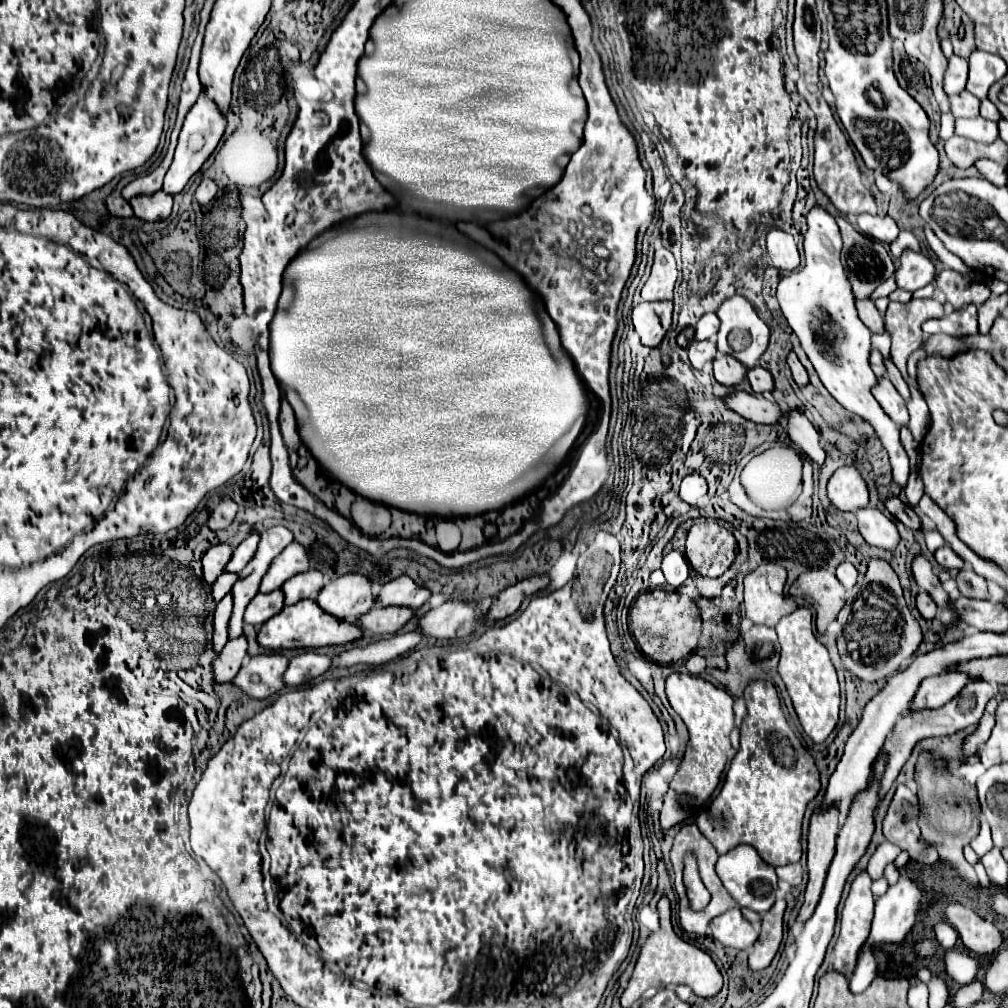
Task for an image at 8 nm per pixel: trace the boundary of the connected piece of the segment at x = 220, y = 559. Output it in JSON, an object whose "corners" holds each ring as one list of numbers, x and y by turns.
{"corners":[[219,543,211,547,203,555,203,579,207,583,215,583,215,579,225,571,225,563,229,563,233,555,233,547,227,543]]}

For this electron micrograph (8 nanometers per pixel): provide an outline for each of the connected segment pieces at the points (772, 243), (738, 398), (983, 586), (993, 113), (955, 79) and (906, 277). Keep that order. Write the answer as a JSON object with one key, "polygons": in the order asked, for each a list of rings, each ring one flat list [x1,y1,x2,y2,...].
{"polygons":[[[771,229,767,233,767,253,771,265,777,269,793,271,799,267,799,251,795,239,781,229]],[[733,393,725,399,727,407,737,411,741,417,753,421,753,423,765,423,765,425,777,425,783,419,783,409,775,401,767,401,761,395,749,395,749,393]],[[961,569,957,573,957,585,963,597,973,597,973,599,989,599,989,591,987,591,987,581,983,577,979,577,975,571,971,569]],[[989,99,981,101,981,117,987,119,987,121,993,121,993,123,999,123,999,121,1003,119,1003,117,999,115,999,109,997,109]],[[953,55,945,71,945,81,943,81,945,93,957,95,965,89,965,83,967,83,967,61,961,59,959,55]],[[905,249,899,257,899,269,895,269,895,281,899,289,915,291,919,287,925,287,935,277,935,265,933,261,913,249]]]}

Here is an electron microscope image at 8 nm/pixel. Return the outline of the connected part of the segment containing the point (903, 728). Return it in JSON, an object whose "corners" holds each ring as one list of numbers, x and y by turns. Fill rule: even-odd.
{"corners":[[975,683,975,685,967,685,963,687,963,691,959,691,959,695,955,695,947,705,935,709,935,711,919,711,919,713,907,713,903,715,895,729,891,731,891,735,887,737,881,753,885,753,889,757,889,763,887,763,887,771,881,779,881,797,887,793,887,789,891,787,891,783,897,779,901,767,905,765,905,761,909,759,913,747,921,741,921,739,927,739,927,737,939,737,939,735,949,735,949,733,955,733,955,731,961,731,965,727,971,727,971,725,977,725,979,719,983,717,983,711,985,711,985,705,987,701,993,697,993,685,991,683]]}

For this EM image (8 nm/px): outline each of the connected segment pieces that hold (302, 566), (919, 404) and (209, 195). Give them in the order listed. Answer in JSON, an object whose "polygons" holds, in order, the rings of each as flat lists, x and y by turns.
{"polygons":[[[293,541,273,559,267,575,261,581,259,591,269,593,275,589,281,589,287,579,291,579,303,571,309,571,309,569,311,569,311,559,309,559,307,549,301,543]],[[913,381,909,385,909,389,911,389,911,399,907,401,907,409,909,409,911,419,909,419,907,427,913,433,913,439,919,443,923,439,927,427,929,427,929,407,927,407,923,395,919,393,919,389]],[[201,179,197,191,195,191,195,199,199,201,199,205,207,205,209,201,213,201,217,195,217,185,213,179]]]}

